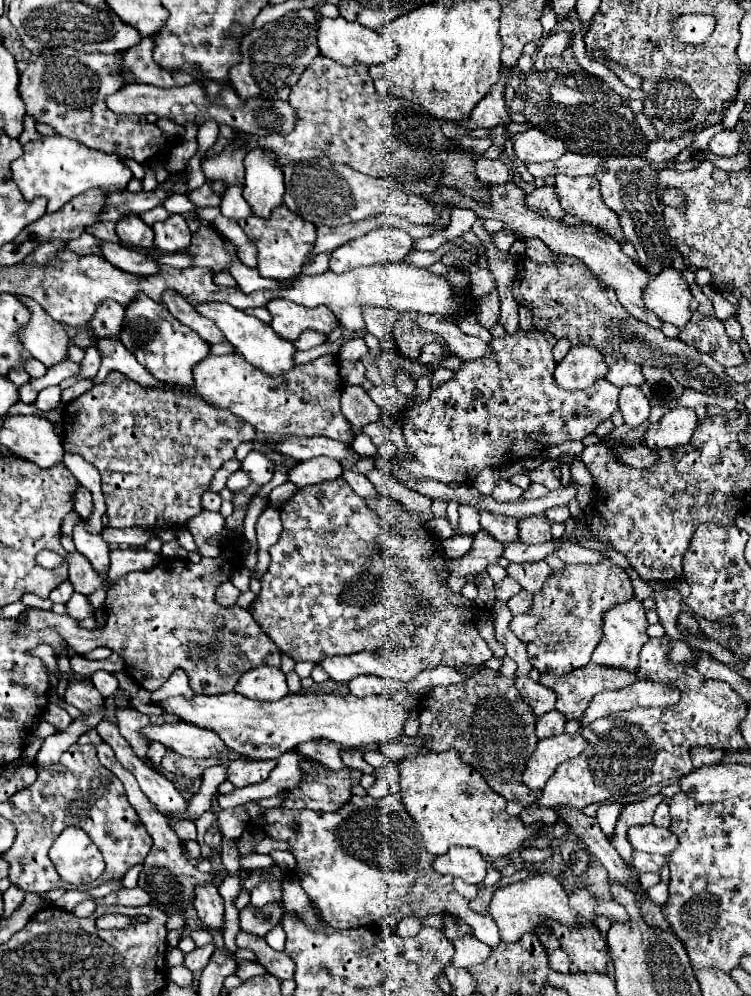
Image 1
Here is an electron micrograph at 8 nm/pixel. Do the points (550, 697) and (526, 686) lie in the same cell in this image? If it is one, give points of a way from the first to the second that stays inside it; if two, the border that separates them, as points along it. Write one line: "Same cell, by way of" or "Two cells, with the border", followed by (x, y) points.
Same cell, by way of (538, 688)

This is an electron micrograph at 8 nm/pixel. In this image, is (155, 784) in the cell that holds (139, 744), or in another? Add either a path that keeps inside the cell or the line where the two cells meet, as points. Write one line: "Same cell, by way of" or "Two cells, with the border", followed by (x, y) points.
Two cells, with the border (117, 724), (120, 734), (128, 741), (133, 753), (148, 768), (151, 768), (158, 774), (164, 774)

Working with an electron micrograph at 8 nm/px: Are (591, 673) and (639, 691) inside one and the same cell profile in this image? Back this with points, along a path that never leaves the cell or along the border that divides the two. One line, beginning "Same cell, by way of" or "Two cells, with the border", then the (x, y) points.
Two cells, with the border (580, 721), (596, 694), (625, 688), (637, 682), (640, 678)

